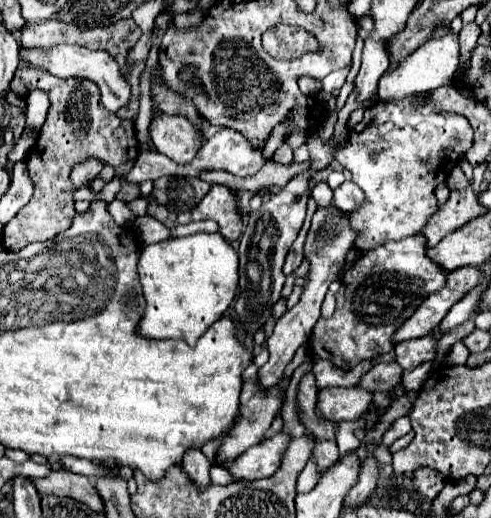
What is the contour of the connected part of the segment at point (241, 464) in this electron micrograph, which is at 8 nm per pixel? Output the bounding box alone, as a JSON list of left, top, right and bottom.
[225,433,291,483]

